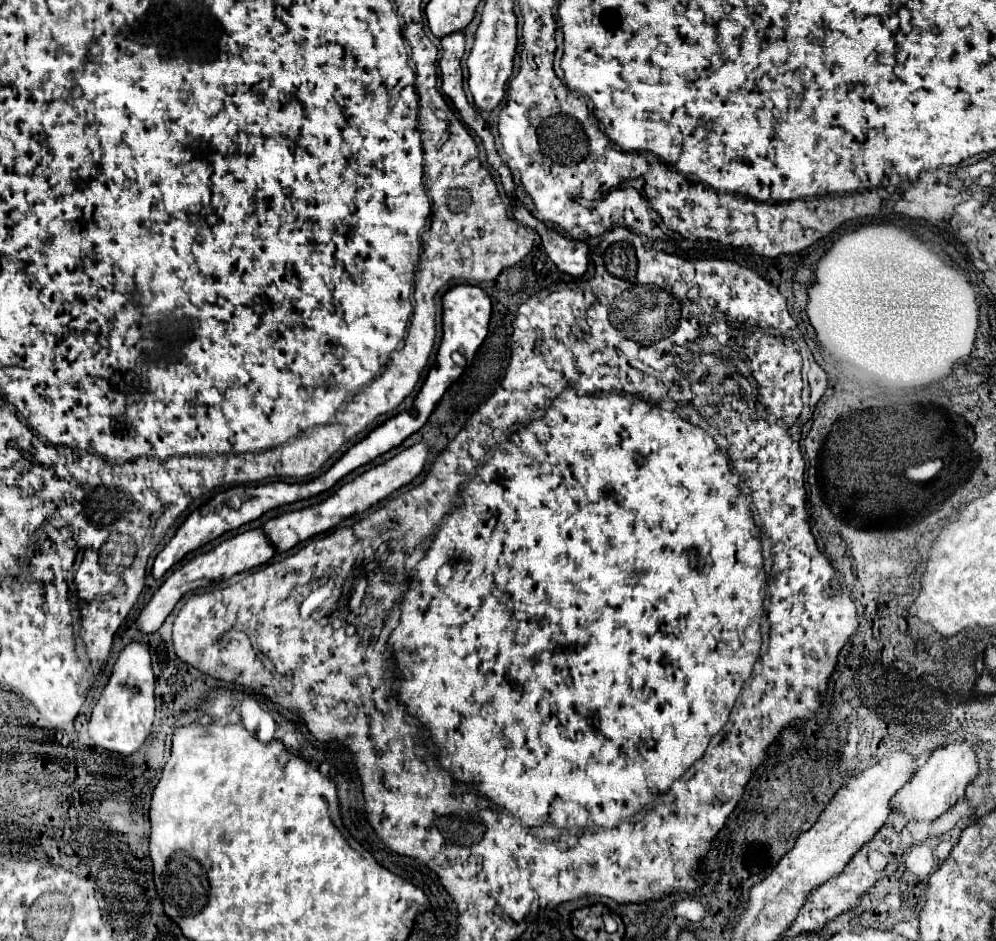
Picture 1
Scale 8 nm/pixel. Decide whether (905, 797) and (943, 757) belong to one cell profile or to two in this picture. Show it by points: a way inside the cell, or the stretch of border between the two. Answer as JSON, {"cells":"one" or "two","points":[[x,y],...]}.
{"cells":"one","points":[[931,783]]}

